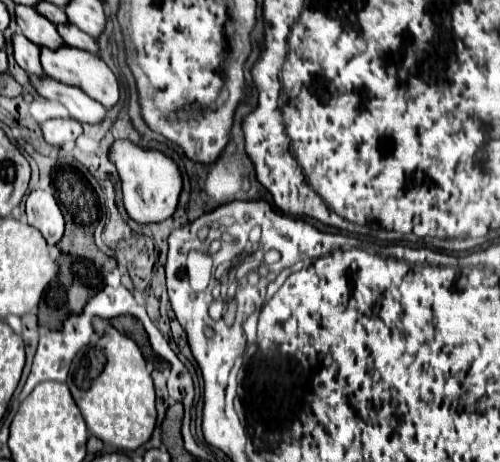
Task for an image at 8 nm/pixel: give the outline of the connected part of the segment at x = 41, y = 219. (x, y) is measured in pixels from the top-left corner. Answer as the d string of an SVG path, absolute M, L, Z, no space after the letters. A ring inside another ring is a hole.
M40 189L32 191L26 199L26 215L28 225L42 233L48 247L56 247L64 235L64 217L54 195Z

